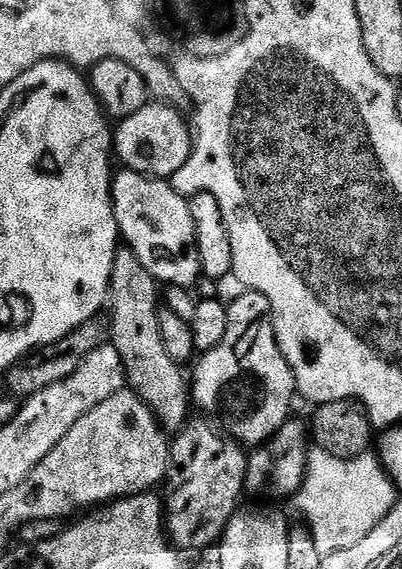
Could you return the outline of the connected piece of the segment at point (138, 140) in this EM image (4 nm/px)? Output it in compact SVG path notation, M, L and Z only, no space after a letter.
M148 102L136 114L121 117L114 133L113 155L123 160L125 167L140 175L169 181L171 176L188 162L194 149L194 138L187 119L178 111L163 102Z

